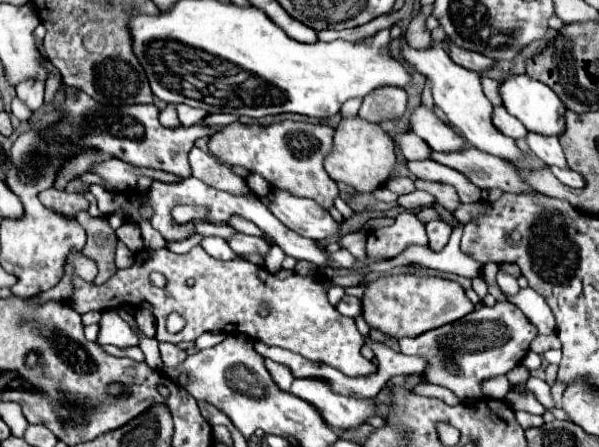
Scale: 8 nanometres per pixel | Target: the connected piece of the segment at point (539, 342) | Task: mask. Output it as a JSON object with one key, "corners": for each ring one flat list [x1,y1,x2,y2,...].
{"corners":[[538,335,534,339,534,347,536,353,544,353,546,349,560,349,560,339,556,335]]}

